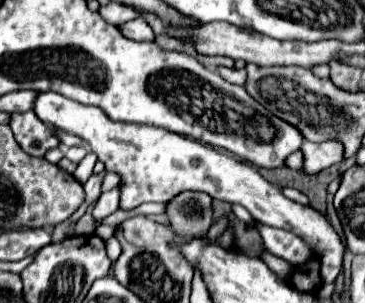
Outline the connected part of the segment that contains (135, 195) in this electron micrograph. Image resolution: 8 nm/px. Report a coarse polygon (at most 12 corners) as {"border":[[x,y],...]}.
{"border":[[40,93],[34,113],[122,175],[120,209],[204,191],[318,253],[346,245],[328,217],[252,165],[164,127]]}

